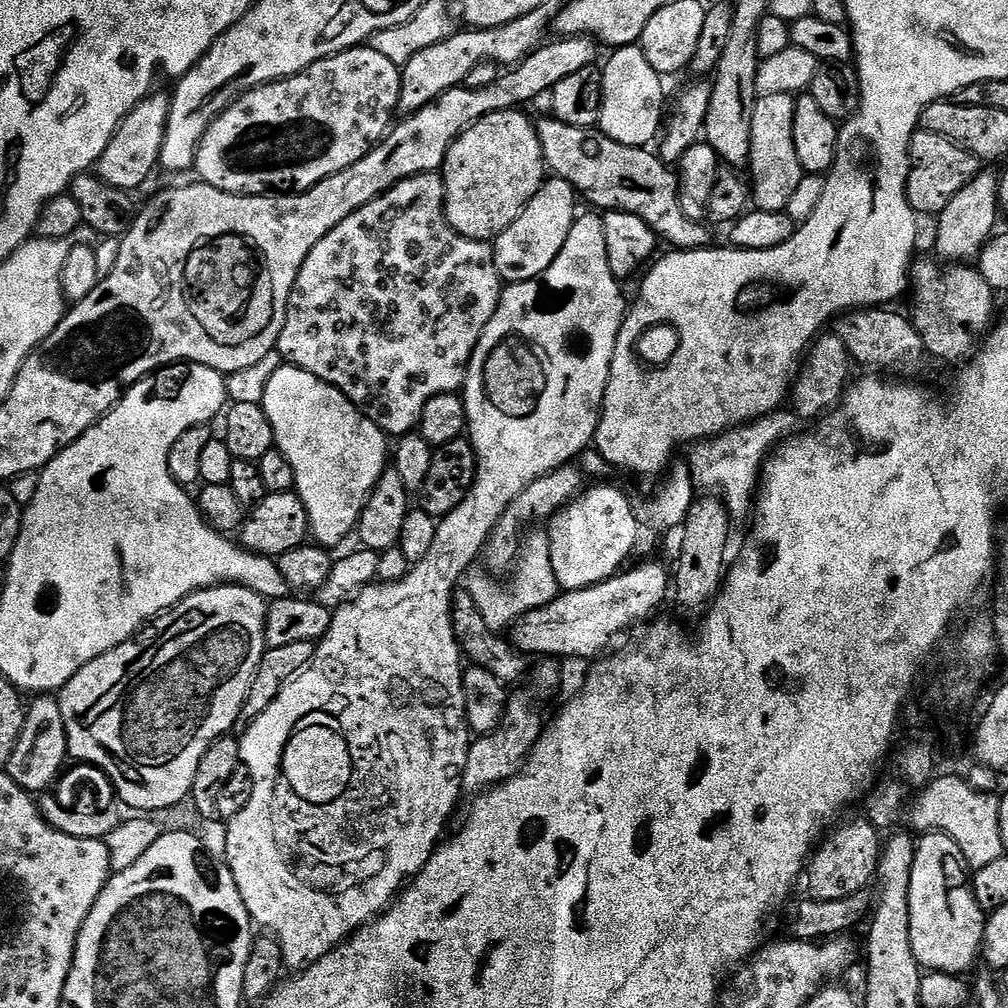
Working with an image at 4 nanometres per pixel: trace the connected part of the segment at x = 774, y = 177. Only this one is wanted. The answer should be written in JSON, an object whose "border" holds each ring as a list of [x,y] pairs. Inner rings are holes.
{"border":[[[793,94],[760,96],[754,106],[752,137],[750,138],[750,196],[761,212],[783,212],[790,202],[790,194],[798,190],[798,182],[806,175],[794,151]]]}

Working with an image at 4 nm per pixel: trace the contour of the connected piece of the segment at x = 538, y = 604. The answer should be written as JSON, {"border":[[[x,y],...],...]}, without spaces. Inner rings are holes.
{"border":[[[529,531],[523,537],[520,554],[514,565],[514,571],[511,573],[511,576],[513,575],[512,585],[509,588],[503,588],[496,581],[499,579],[488,574],[467,577],[466,591],[474,598],[474,602],[478,602],[478,611],[482,614],[482,618],[486,618],[486,626],[490,629],[511,629],[512,625],[521,620],[527,612],[533,612],[546,606],[562,591],[558,578],[554,578],[554,566],[550,562],[550,542],[547,531],[531,532]]]}

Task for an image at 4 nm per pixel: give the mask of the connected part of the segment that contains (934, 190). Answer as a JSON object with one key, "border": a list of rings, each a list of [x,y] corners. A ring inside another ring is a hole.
{"border":[[[917,130],[912,135],[912,150],[908,170],[908,201],[917,214],[932,212],[939,214],[941,210],[966,186],[968,181],[976,177],[978,161],[966,150],[962,150],[945,136],[930,134]]]}

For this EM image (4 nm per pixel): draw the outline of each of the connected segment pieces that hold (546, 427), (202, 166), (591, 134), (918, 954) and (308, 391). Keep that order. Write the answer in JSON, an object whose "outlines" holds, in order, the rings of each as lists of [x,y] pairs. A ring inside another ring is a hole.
{"outlines":[[[[577,215],[572,224],[570,234],[566,238],[566,246],[550,262],[550,266],[538,278],[527,280],[521,284],[508,284],[500,293],[500,305],[490,318],[486,330],[482,330],[482,338],[474,350],[468,363],[468,373],[464,379],[462,399],[466,406],[467,439],[472,442],[476,452],[476,477],[466,498],[450,514],[446,514],[436,525],[434,543],[430,546],[426,558],[422,562],[411,565],[406,574],[398,582],[373,582],[362,589],[353,600],[346,601],[342,607],[332,613],[330,630],[316,644],[316,653],[310,666],[298,678],[298,682],[290,682],[270,706],[242,734],[240,740],[240,758],[247,775],[256,773],[256,746],[262,746],[266,740],[266,724],[274,726],[276,732],[276,830],[268,820],[268,812],[264,812],[264,804],[268,804],[268,792],[264,788],[250,790],[244,809],[228,824],[228,837],[224,840],[224,852],[229,870],[234,874],[234,882],[238,886],[238,894],[242,894],[242,902],[252,916],[253,925],[265,928],[267,935],[280,945],[280,957],[288,970],[303,970],[318,962],[326,954],[340,947],[349,936],[364,925],[372,923],[405,887],[406,882],[426,866],[445,835],[444,827],[456,808],[456,803],[462,797],[464,787],[464,771],[470,743],[470,729],[466,718],[466,698],[464,697],[464,669],[460,664],[462,653],[460,643],[456,640],[452,625],[452,598],[458,591],[456,583],[465,579],[468,567],[481,559],[484,544],[490,534],[496,529],[496,523],[502,514],[538,478],[550,475],[554,470],[571,465],[572,460],[584,447],[591,445],[596,439],[600,411],[604,408],[604,395],[610,378],[610,366],[614,362],[614,346],[624,324],[626,303],[620,293],[621,281],[617,280],[610,270],[610,262],[606,258],[606,230],[603,215]]],[[[357,46],[339,52],[337,56],[327,56],[325,60],[314,62],[307,70],[297,76],[288,76],[284,80],[276,80],[273,84],[263,84],[261,88],[252,88],[250,91],[237,95],[236,101],[206,130],[202,142],[196,148],[195,175],[203,183],[214,186],[223,192],[235,196],[290,196],[298,192],[310,190],[318,182],[354,166],[366,153],[372,151],[384,139],[393,123],[392,115],[397,115],[400,106],[400,73],[401,69],[390,58],[378,54],[371,46]]],[[[555,118],[547,119],[537,119],[535,126],[545,165],[553,177],[564,180],[583,199],[585,196],[590,203],[597,204],[600,207],[597,209],[638,214],[661,241],[669,240],[672,246],[687,250],[709,243],[705,225],[690,221],[682,214],[677,181],[668,177],[669,165],[655,151],[622,145],[596,128],[579,128]]],[[[933,831],[921,836],[914,854],[914,870],[910,870],[910,943],[914,957],[928,972],[968,974],[964,972],[970,971],[982,956],[986,913],[978,906],[971,887],[956,884],[948,873],[969,871],[954,838]]],[[[282,366],[276,371],[274,378],[270,378],[262,407],[274,430],[275,451],[281,452],[294,470],[294,491],[306,506],[311,539],[319,547],[335,549],[335,544],[342,543],[351,532],[353,535],[357,531],[360,512],[379,482],[380,475],[389,467],[389,437],[338,389],[295,366]]]]}

